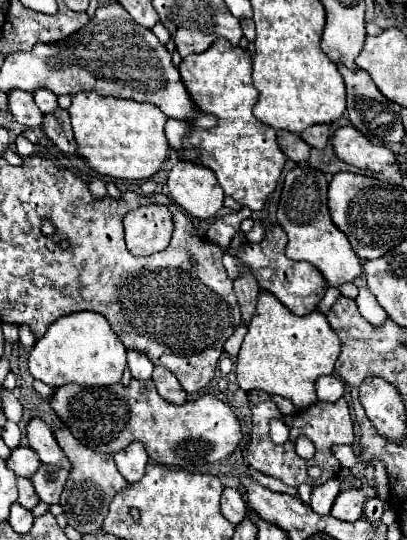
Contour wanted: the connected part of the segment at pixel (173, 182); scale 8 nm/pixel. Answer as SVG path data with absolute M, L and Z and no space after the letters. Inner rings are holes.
M178 160L168 172L166 184L174 202L196 218L212 218L222 208L224 192L206 166Z

